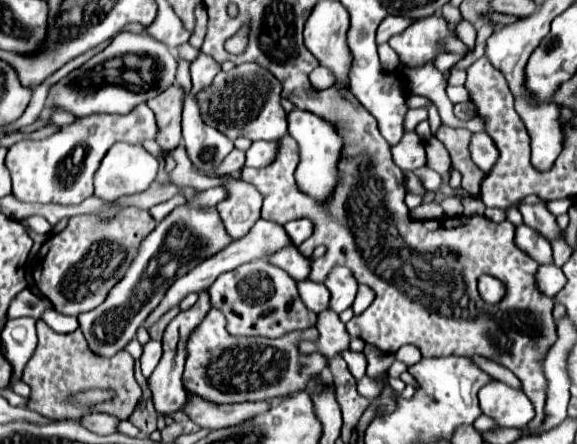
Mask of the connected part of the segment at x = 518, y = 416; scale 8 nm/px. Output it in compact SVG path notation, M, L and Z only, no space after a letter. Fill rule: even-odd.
M490 380L486 386L480 388L478 392L480 398L480 408L486 416L494 418L496 424L506 426L506 428L524 428L532 418L534 418L534 406L530 402L530 398L524 394L524 390L520 388L512 388L500 380Z

